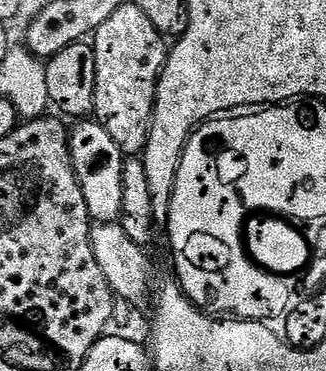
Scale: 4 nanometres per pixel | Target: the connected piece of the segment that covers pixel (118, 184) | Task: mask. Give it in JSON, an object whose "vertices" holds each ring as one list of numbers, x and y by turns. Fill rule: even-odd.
{"vertices":[[82,120,78,126,69,131,70,159,76,172,76,180,80,184,80,192,84,192,84,204,88,204,88,212,94,222,118,222,124,208,124,164,126,158,120,148,116,148,116,140,104,132,104,128,96,120]]}

